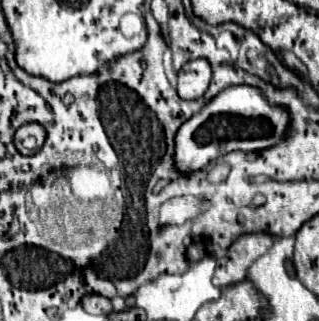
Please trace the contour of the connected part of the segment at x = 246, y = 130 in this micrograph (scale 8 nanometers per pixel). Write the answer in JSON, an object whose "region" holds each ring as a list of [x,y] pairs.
{"region":[[[229,86],[215,98],[205,102],[205,106],[187,122],[183,122],[181,128],[177,130],[173,152],[175,170],[181,172],[183,176],[189,176],[191,172],[207,168],[211,160],[225,156],[229,152],[235,150],[253,152],[271,148],[283,138],[287,124],[289,124],[287,110],[267,104],[261,90],[253,86]]]}

